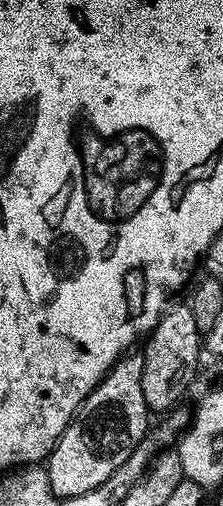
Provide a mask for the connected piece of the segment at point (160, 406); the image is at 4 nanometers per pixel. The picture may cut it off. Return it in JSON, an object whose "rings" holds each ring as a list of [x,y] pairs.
{"rings":[[[171,306],[163,314],[154,330],[145,340],[146,348],[140,351],[142,356],[142,388],[144,401],[151,412],[171,410],[182,399],[182,394],[190,387],[194,374],[198,371],[198,351],[200,355],[200,334],[196,327],[193,309]]]}

